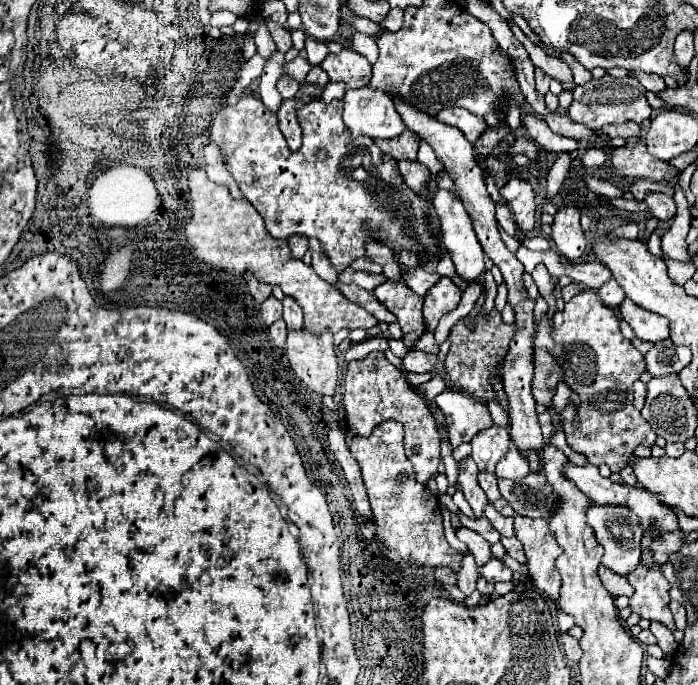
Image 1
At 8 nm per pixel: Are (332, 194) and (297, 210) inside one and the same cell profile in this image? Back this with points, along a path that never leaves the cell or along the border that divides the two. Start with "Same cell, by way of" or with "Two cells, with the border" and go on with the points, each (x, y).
Same cell, by way of (316, 202)

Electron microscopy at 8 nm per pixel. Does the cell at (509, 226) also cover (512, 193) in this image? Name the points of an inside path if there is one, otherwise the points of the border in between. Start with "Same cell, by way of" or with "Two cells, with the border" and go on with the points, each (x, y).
Two cells, with the border (506, 203), (510, 207), (510, 210), (512, 211), (512, 216), (514, 222), (517, 224), (518, 229)

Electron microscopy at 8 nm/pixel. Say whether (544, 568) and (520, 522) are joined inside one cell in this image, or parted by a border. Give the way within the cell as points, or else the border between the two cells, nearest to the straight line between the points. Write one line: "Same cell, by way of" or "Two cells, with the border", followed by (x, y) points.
Same cell, by way of (536, 545)

